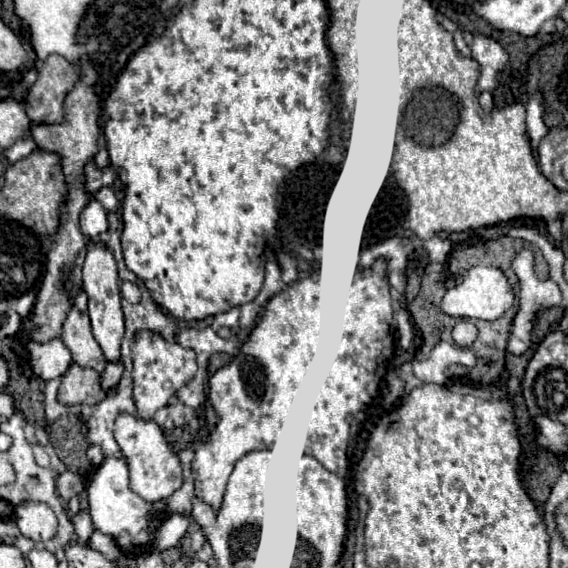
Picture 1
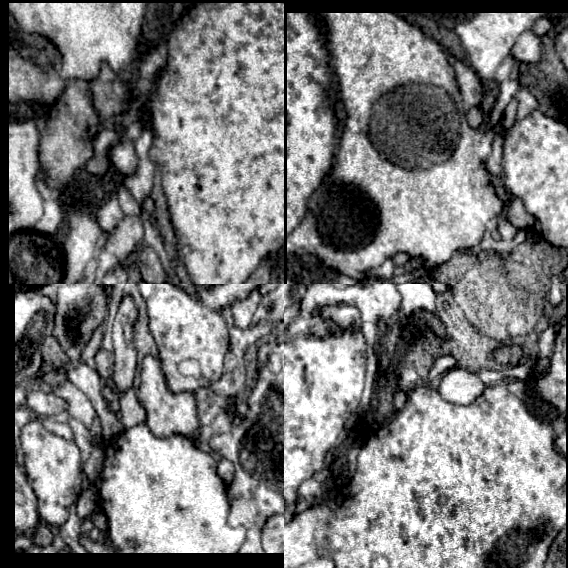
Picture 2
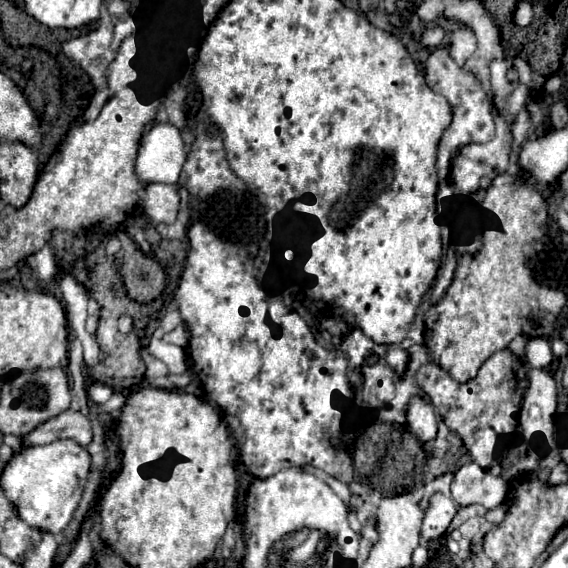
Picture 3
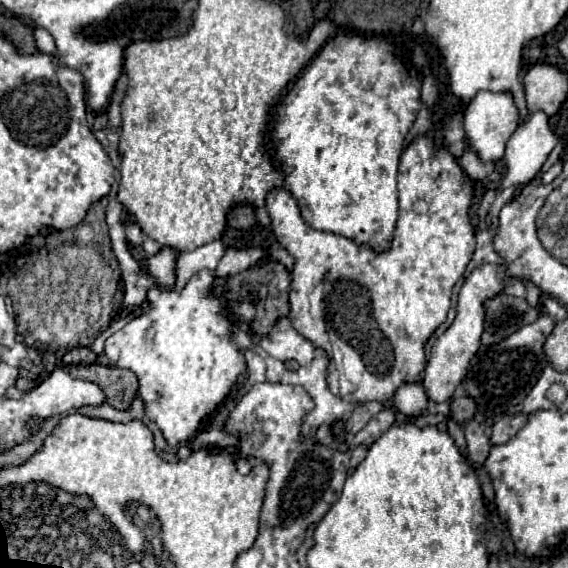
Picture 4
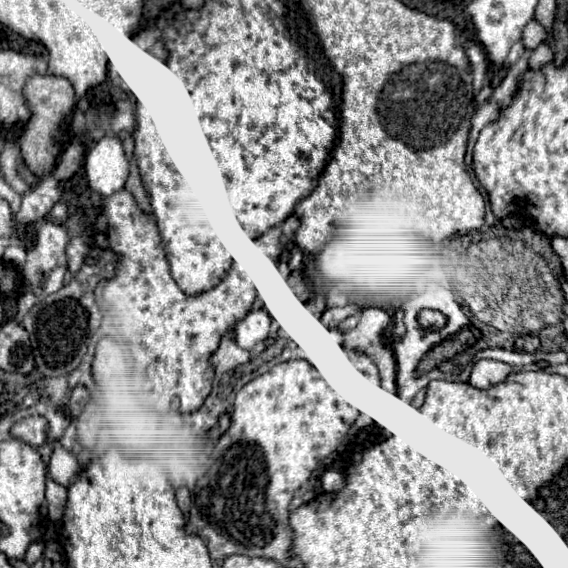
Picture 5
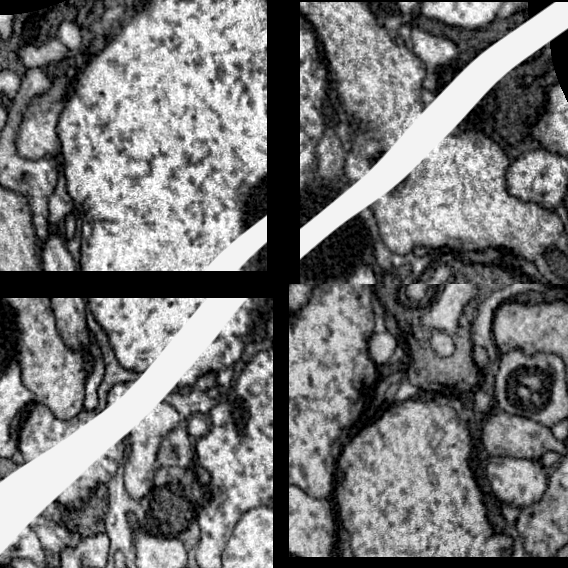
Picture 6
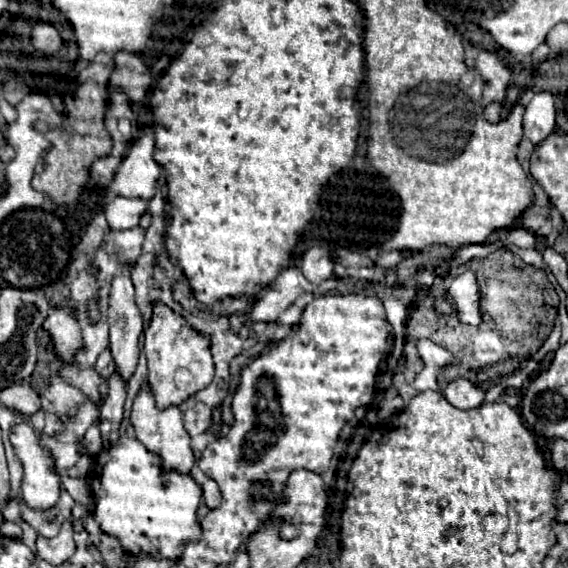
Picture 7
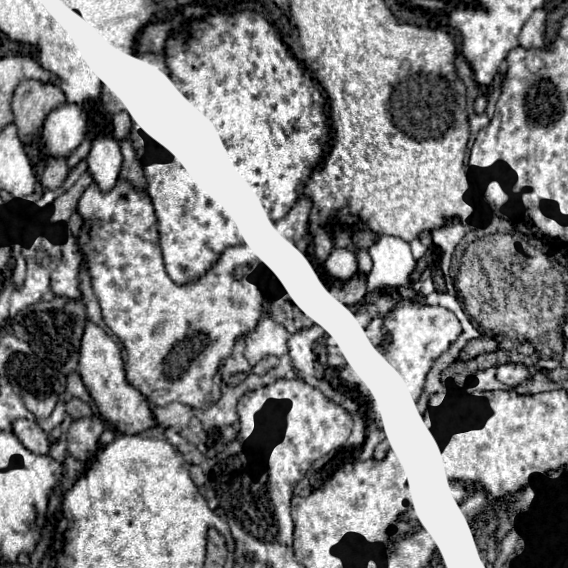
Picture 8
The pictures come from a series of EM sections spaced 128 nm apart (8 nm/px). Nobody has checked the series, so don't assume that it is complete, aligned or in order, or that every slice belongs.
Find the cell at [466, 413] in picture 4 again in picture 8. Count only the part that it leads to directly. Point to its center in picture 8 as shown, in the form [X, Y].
[77, 409]

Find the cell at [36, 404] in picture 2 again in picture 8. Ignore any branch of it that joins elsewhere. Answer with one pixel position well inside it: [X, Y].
[27, 432]

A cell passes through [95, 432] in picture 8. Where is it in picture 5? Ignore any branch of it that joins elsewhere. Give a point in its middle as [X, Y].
[88, 425]

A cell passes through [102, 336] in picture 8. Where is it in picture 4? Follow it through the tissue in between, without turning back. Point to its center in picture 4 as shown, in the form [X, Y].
[445, 369]

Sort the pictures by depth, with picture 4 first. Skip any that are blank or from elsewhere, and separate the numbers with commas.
4, 8, 5, 2, 7, 1, 6, 3

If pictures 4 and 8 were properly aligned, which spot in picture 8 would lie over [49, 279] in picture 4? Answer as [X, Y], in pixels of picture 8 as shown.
[527, 273]

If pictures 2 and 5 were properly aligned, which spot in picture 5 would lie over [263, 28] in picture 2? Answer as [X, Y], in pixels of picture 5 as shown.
[272, 10]

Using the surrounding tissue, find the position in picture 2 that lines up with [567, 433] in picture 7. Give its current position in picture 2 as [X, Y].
[561, 417]

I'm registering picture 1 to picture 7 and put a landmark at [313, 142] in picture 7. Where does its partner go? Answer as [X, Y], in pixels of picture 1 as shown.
[275, 137]

